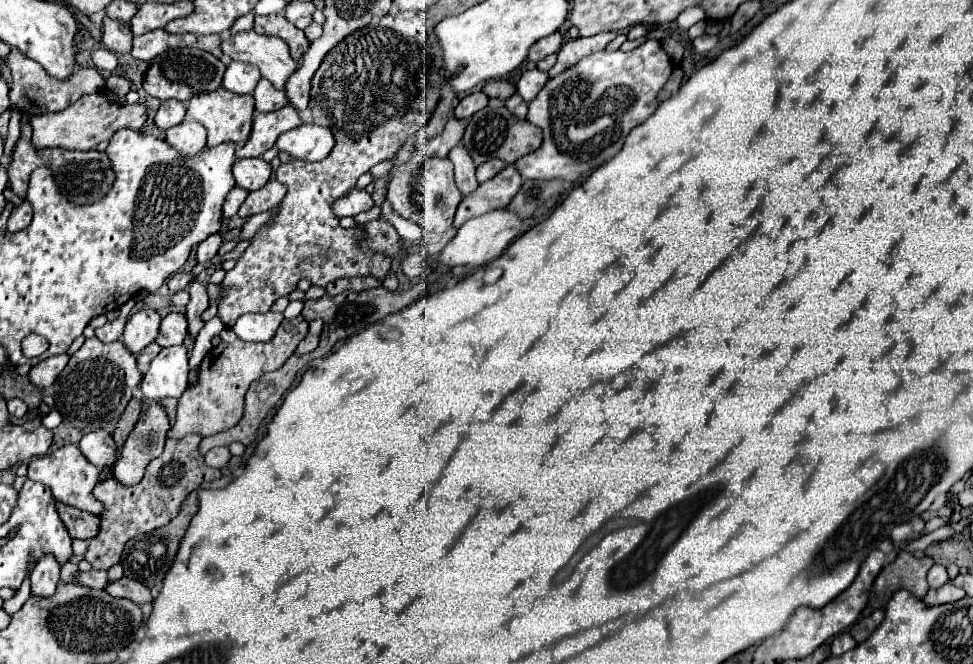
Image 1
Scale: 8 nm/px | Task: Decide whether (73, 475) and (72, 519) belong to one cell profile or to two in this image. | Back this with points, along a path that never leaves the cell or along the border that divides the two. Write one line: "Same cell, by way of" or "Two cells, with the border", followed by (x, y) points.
Two cells, with the border (55, 500), (59, 500), (61, 503), (64, 503), (68, 506), (76, 507), (81, 511), (87, 511), (87, 513), (92, 513), (93, 515), (99, 516)

